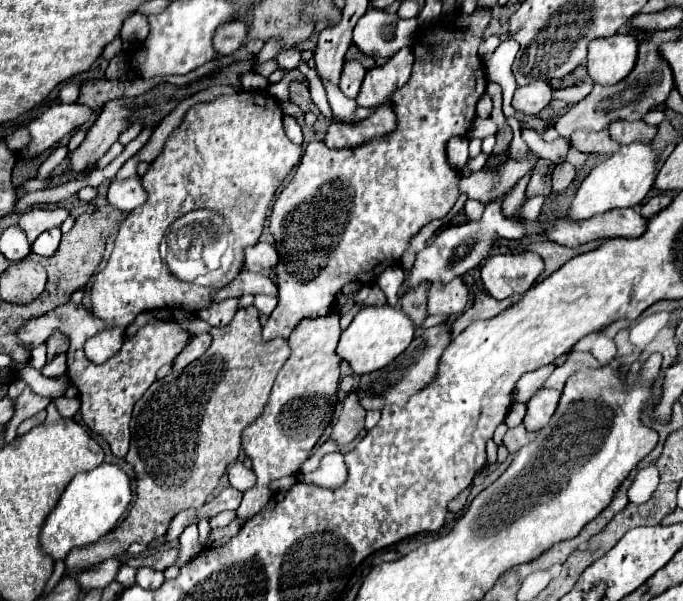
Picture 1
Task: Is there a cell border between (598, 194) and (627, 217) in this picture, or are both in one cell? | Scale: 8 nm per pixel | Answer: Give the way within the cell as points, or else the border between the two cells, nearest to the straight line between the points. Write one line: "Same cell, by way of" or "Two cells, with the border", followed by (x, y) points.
Two cells, with the border (566, 216), (570, 220), (579, 222), (605, 214), (616, 208), (636, 207)

